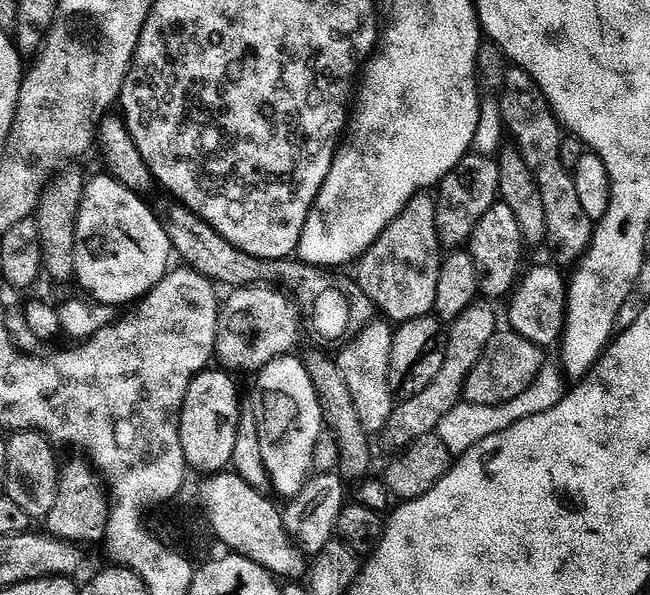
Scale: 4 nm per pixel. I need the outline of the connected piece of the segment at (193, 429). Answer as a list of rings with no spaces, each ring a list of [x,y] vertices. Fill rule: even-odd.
[[[205,370],[193,378],[178,409],[178,447],[183,463],[203,474],[219,473],[229,467],[242,407],[229,373],[212,371]]]

